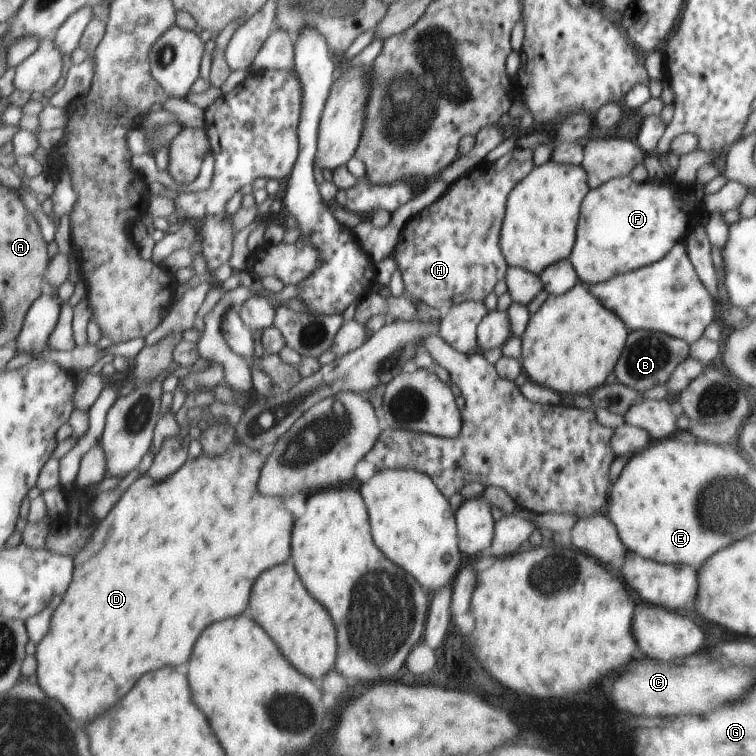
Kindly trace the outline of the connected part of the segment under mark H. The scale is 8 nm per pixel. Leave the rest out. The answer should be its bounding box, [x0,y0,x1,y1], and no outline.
[395,147,531,316]

